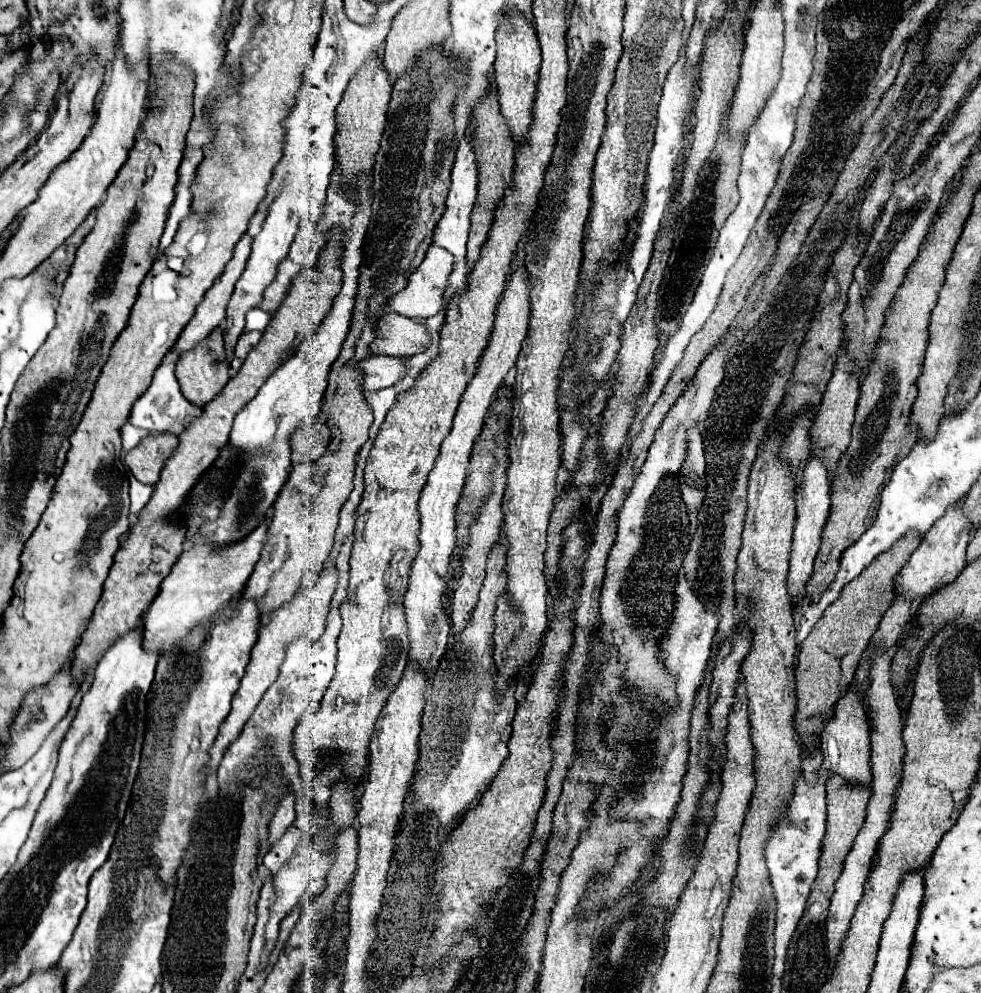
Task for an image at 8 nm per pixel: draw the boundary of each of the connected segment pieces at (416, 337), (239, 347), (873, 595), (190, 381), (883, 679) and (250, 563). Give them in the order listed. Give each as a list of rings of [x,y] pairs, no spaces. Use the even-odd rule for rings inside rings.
[[[396,312],[384,314],[382,324],[378,324],[378,340],[374,340],[374,356],[400,356],[408,358],[424,352],[430,344],[426,328],[412,318],[400,316]]]
[[[244,332],[244,334],[240,336],[240,340],[238,340],[238,344],[236,344],[234,358],[236,358],[238,362],[244,362],[246,356],[248,356],[248,352],[258,344],[260,336],[262,336],[262,332]]]
[[[910,532],[910,536],[900,538],[888,552],[882,552],[858,578],[854,578],[850,584],[846,584],[846,588],[840,592],[840,598],[836,602],[832,602],[826,610],[824,616],[818,620],[818,624],[812,628],[812,632],[808,634],[808,638],[802,642],[802,650],[800,650],[800,660],[796,666],[796,692],[798,692],[798,706],[796,706],[796,716],[794,716],[794,728],[796,734],[800,736],[800,740],[804,742],[806,750],[812,754],[818,750],[818,740],[822,734],[822,728],[826,726],[826,720],[830,720],[830,716],[834,716],[834,708],[836,702],[844,696],[844,692],[848,690],[848,686],[854,680],[854,670],[858,666],[858,660],[864,652],[864,648],[868,646],[870,636],[876,632],[878,622],[882,620],[884,612],[888,610],[888,604],[894,600],[894,592],[892,592],[892,580],[894,576],[900,572],[900,568],[908,562],[910,554],[918,548],[920,544],[920,536],[914,536]]]
[[[202,340],[192,350],[180,354],[176,362],[176,378],[184,396],[200,406],[214,398],[230,380],[226,364],[216,360],[208,348],[208,340]]]
[[[880,650],[876,652],[876,658],[872,660],[870,668],[870,688],[868,688],[868,708],[870,708],[870,722],[874,726],[870,740],[872,740],[872,796],[870,804],[866,808],[866,820],[862,830],[858,832],[852,850],[844,862],[844,870],[840,874],[840,880],[836,882],[836,892],[832,894],[832,904],[826,920],[826,932],[828,932],[828,950],[830,950],[830,960],[834,962],[838,952],[840,952],[840,942],[846,936],[850,928],[850,918],[856,910],[856,904],[862,898],[864,892],[864,882],[870,874],[872,868],[872,856],[876,854],[876,846],[884,832],[888,830],[890,814],[894,808],[894,798],[896,798],[896,788],[902,778],[902,768],[904,768],[904,756],[906,756],[906,744],[902,740],[902,714],[900,706],[896,702],[894,690],[890,686],[890,652]]]
[[[260,524],[250,536],[244,540],[224,546],[220,550],[212,548],[192,548],[182,552],[178,562],[172,566],[172,572],[162,580],[160,592],[152,606],[144,614],[144,648],[158,650],[162,654],[170,652],[174,644],[178,644],[194,626],[204,620],[210,620],[216,610],[238,596],[250,574],[254,572],[256,562],[260,560],[260,552],[266,544],[268,524]]]

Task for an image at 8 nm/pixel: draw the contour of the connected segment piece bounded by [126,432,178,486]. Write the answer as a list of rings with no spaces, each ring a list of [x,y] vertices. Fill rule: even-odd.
[[[154,434],[142,440],[134,450],[126,454],[126,464],[132,470],[134,478],[142,484],[154,486],[160,480],[164,462],[176,448],[178,438],[174,434]]]

